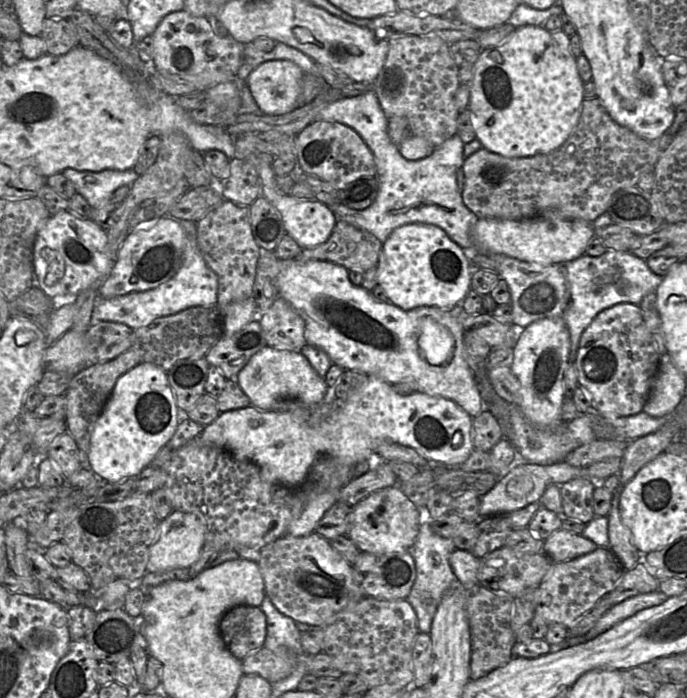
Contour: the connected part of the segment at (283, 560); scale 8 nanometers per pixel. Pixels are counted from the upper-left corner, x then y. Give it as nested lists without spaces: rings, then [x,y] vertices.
[[[315,532],[300,537],[285,535],[267,544],[260,550],[257,564],[264,581],[265,595],[282,614],[295,622],[321,628],[335,615],[355,605],[364,597],[356,582],[356,573],[352,565],[330,545],[329,541]]]

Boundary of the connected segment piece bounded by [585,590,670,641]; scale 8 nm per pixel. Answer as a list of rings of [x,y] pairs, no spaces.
[[[656,590],[649,593],[638,594],[629,597],[608,609],[596,624],[585,634],[586,641],[595,638],[606,630],[610,629],[622,620],[633,616],[637,612],[662,604],[668,598],[660,590]]]

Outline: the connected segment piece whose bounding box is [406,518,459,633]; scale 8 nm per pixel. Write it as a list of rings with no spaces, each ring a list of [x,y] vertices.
[[[422,519],[418,535],[410,549],[415,562],[416,576],[406,598],[415,611],[420,632],[430,632],[433,618],[443,595],[459,583],[449,563],[449,556],[454,549],[452,539],[437,535],[431,529],[430,520]]]

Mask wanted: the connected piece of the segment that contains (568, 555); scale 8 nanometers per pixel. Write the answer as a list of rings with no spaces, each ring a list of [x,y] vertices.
[[[560,528],[544,539],[543,552],[551,562],[563,562],[590,553],[597,548],[593,541],[581,534]]]

